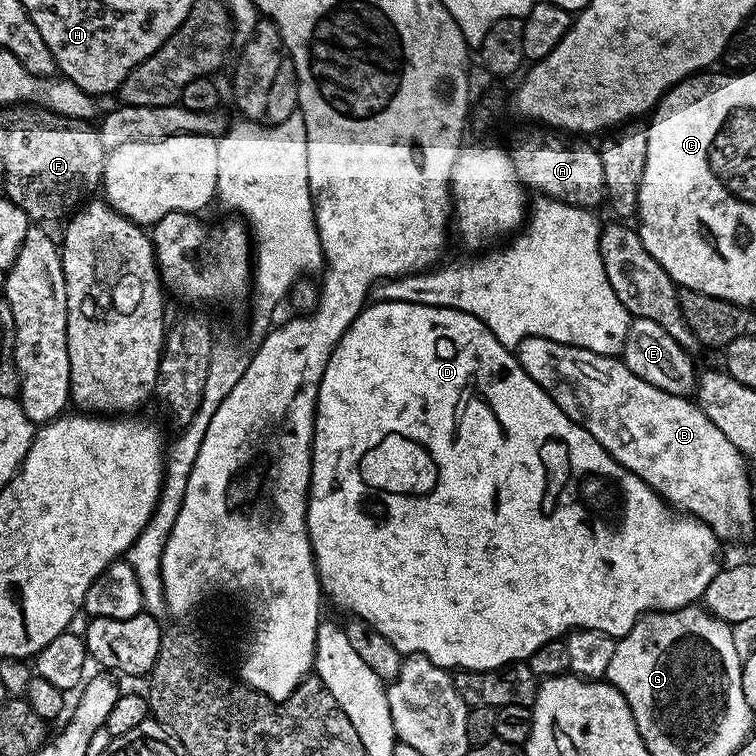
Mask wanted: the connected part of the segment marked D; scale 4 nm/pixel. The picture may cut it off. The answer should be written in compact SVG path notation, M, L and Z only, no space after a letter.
M372 302L372 303L369 303L369 304L368 304L368 305L367 305L367 306L365 306L365 308L364 308L364 309L363 309L363 310L361 310L361 312L360 312L360 313L359 313L359 314L358 314L358 318L354 318L354 322L350 322L350 326L349 326L349 327L348 327L348 329L347 329L347 330L346 330L346 334L342 334L342 338L341 338L341 339L340 339L340 341L339 341L339 342L338 342L338 346L334 346L334 354L330 354L330 362L326 362L326 374L322 374L322 382L321 382L321 383L320 383L320 389L319 389L319 390L318 390L318 398L317 398L317 399L316 399L316 425L315 425L315 426L314 426L314 434L313 434L313 435L312 435L312 477L311 477L311 478L310 478L310 486L309 486L309 487L308 487L308 537L309 537L309 538L310 538L310 542L311 542L311 543L312 543L312 555L313 555L313 556L315 556L315 558L316 558L316 572L317 572L317 574L319 574L319 575L320 575L320 586L321 586L321 589L322 589L322 592L323 592L323 595L324 595L324 596L325 596L325 597L327 597L327 599L328 599L328 596L329 596L329 598L330 598L330 599L332 599L332 600L333 600L333 602L334 602L334 603L336 603L336 604L337 604L337 606L338 606L338 607L340 607L340 608L345 608L345 610L346 610L346 611L348 611L348 612L352 612L352 613L348 613L348 614L351 614L351 615L352 615L352 616L353 616L353 617L355 617L355 619L357 619L357 620L365 620L365 621L366 621L366 623L367 623L367 624L369 624L369 625L370 625L370 626L374 626L374 630L378 630L378 634L382 634L382 635L383 635L383 636L384 636L384 637L385 637L385 638L390 638L390 642L391 642L391 643L392 643L392 644L393 644L393 645L394 645L394 647L396 647L396 648L397 648L397 649L398 649L398 651L400 651L400 652L401 652L401 654L403 654L403 655L404 655L404 656L405 656L405 657L410 657L410 656L425 656L425 657L426 657L426 659L428 659L428 660L429 660L429 661L430 661L430 662L434 662L434 663L435 663L435 664L436 664L436 665L438 665L438 666L439 666L439 668L447 668L447 669L449 669L449 670L467 670L467 669L470 669L470 668L473 668L473 669L474 669L474 670L486 670L486 669L487 669L487 668L501 668L501 667L502 667L502 666L503 666L503 665L504 665L504 664L515 664L515 663L517 663L517 662L524 662L524 661L527 661L527 659L528 659L528 656L529 656L529 655L530 655L530 654L534 654L534 650L538 650L538 646L546 646L546 642L550 642L550 641L551 641L551 640L559 640L559 639L561 639L561 638L564 638L564 637L567 637L567 635L568 635L568 633L569 633L569 632L571 632L571 631L572 631L572 629L573 629L573 628L589 628L589 629L590 629L590 630L602 630L602 631L603 631L603 632L605 632L605 633L606 633L606 634L610 634L610 635L611 635L611 636L614 636L614 637L617 637L617 638L619 638L619 637L622 637L622 636L624 636L624 635L626 635L626 634L627 634L627 633L628 633L628 632L629 632L629 630L630 630L630 629L632 629L632 628L633 628L633 626L635 626L635 625L636 625L636 622L637 622L637 620L639 620L639 619L640 619L640 617L641 617L641 616L643 616L643 615L645 615L645 613L650 613L650 612L669 612L669 611L670 611L670 610L674 610L674 609L675 609L675 608L687 608L687 607L689 607L689 606L692 606L692 605L695 605L695 604L696 604L696 603L697 603L697 601L699 601L699 600L700 600L700 599L701 599L701 597L703 597L703 595L704 595L704 591L705 591L705 590L706 590L706 586L710 586L710 582L711 582L711 581L712 581L712 580L713 580L713 578L715 578L715 577L716 577L716 574L717 574L717 572L719 572L719 571L720 571L720 569L721 569L721 567L722 567L722 561L720 561L720 547L722 547L722 544L721 544L721 541L720 541L720 540L719 540L719 539L718 539L718 537L716 537L716 536L715 536L715 534L714 534L714 533L712 533L712 531L710 531L710 530L709 530L709 528L708 528L708 527L707 527L707 526L705 526L705 524L704 524L704 523L702 523L702 521L700 521L700 520L695 520L695 519L694 519L694 517L693 517L693 516L689 516L689 515L687 515L687 514L681 514L681 513L680 513L680 512L679 512L679 511L676 511L676 510L673 510L673 509L672 509L672 508L671 508L671 507L669 507L669 505L668 505L668 504L667 504L667 503L665 503L665 501L664 501L664 500L663 500L663 499L662 499L662 497L660 497L660 495L659 495L659 494L657 494L657 492L655 492L655 490L653 490L653 488L651 488L651 487L650 487L650 486L649 486L649 484L647 484L647 483L646 483L646 482L642 482L642 478L638 478L638 477L637 477L637 476L635 476L635 474L633 474L633 472L631 472L631 471L630 471L630 470L626 470L626 466L622 466L622 465L621 465L621 464L620 464L620 463L619 463L619 462L617 462L617 461L616 461L616 460L615 460L615 458L614 458L614 457L612 457L612 456L611 456L611 455L610 455L610 453L608 453L608 451L606 451L606 450L605 450L605 449L604 449L604 447L602 447L602 445L601 445L601 444L600 444L600 443L599 443L599 442L597 442L597 440L595 440L595 438L593 438L593 436L591 436L591 435L590 435L590 433L588 433L588 431L587 431L587 430L585 430L585 429L584 429L584 428L583 428L583 426L582 426L582 425L580 425L580 424L575 424L575 423L574 423L574 422L573 422L573 421L572 421L572 419L570 419L570 417L568 417L568 416L567 416L567 414L566 414L566 413L565 413L565 412L564 412L564 411L563 411L563 410L561 410L561 408L559 408L559 406L558 406L558 405L557 405L557 404L556 404L556 403L555 403L555 402L554 402L554 401L552 401L552 399L551 399L551 398L550 398L550 394L546 394L546 390L542 390L542 386L538 386L538 382L534 382L534 378L530 378L530 374L526 374L526 370L525 370L525 369L524 369L524 368L523 368L523 367L522 367L522 366L521 366L521 365L520 365L520 357L519 357L519 355L517 355L517 353L516 353L516 352L515 352L515 351L513 351L513 349L511 349L511 348L507 348L507 347L506 347L506 346L502 346L502 342L498 342L498 338L494 338L494 334L493 334L493 333L492 333L492 332L491 332L491 331L490 331L490 330L489 330L489 329L488 329L488 328L487 328L487 327L486 327L486 326L485 326L485 324L484 324L484 323L483 323L483 322L482 322L482 321L481 321L481 320L479 320L479 319L478 319L478 318L474 318L474 314L470 314L470 313L469 313L469 312L463 312L463 311L462 311L462 310L458 310L458 309L457 309L457 308L439 308L439 307L438 307L438 306L422 306L422 305L421 305L421 304L415 304L415 303L414 303L414 302Z

